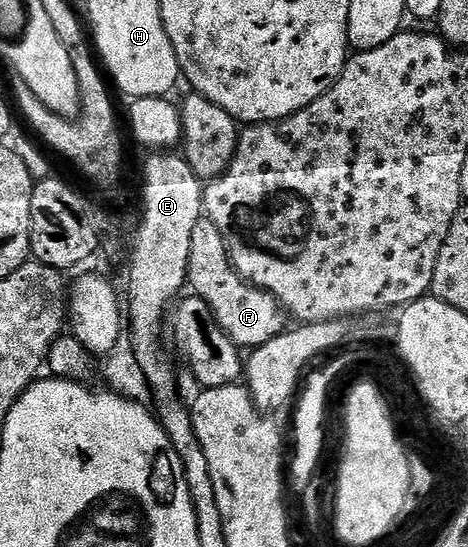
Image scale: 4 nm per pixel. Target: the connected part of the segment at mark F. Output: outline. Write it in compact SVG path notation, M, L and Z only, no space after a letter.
M202 219L195 227L195 235L191 235L187 285L196 297L203 299L203 303L211 307L219 327L223 327L227 336L242 350L252 351L263 343L271 343L271 339L278 337L287 328L287 314L281 302L266 289L250 285L233 270L227 243L219 233L219 227L215 227L215 223L207 219Z

